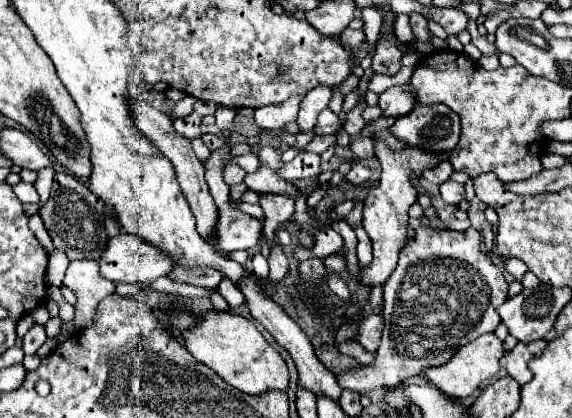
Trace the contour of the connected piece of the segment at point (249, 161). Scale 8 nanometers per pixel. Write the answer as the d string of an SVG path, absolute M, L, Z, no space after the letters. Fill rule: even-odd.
M251 152L242 155L242 157L236 157L236 159L230 159L230 163L242 165L242 169L246 169L247 173L254 173L260 168L258 157Z

